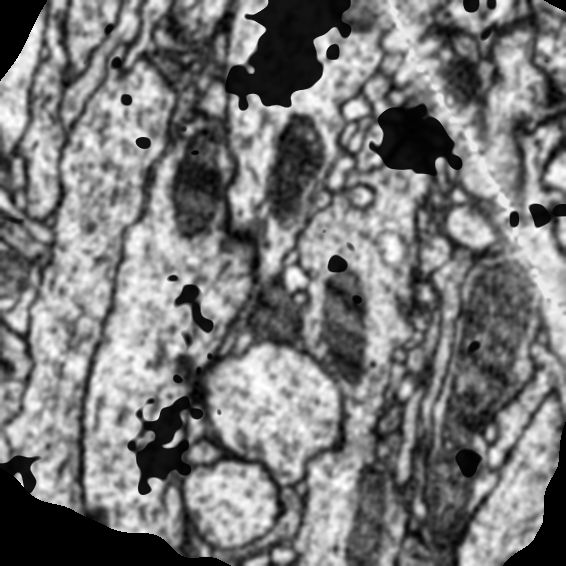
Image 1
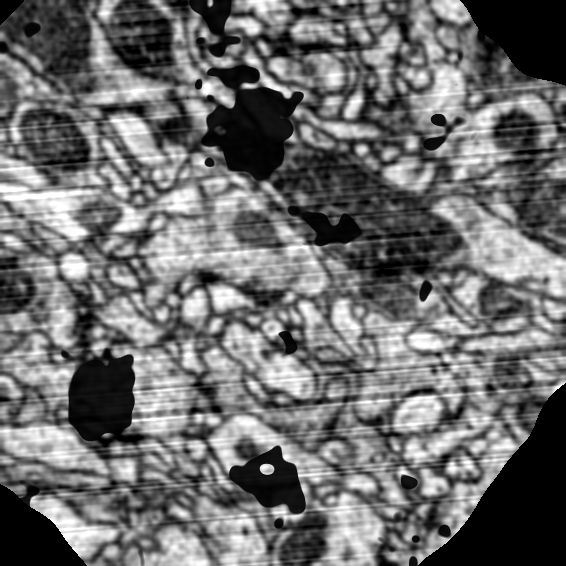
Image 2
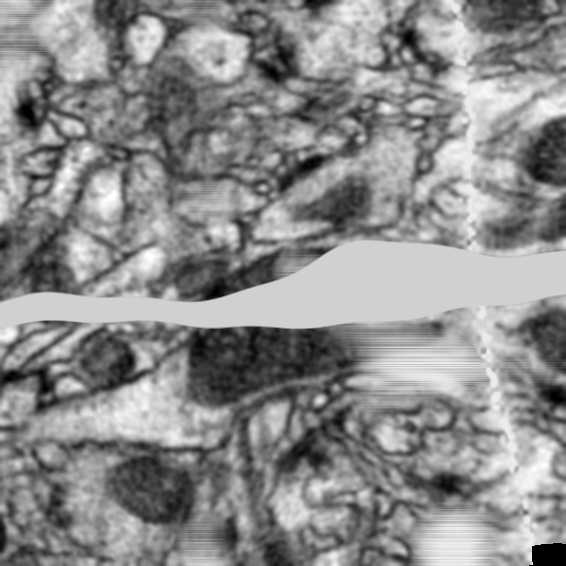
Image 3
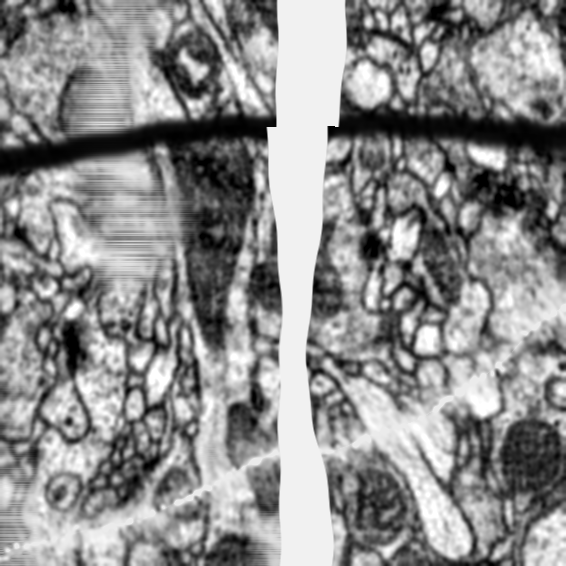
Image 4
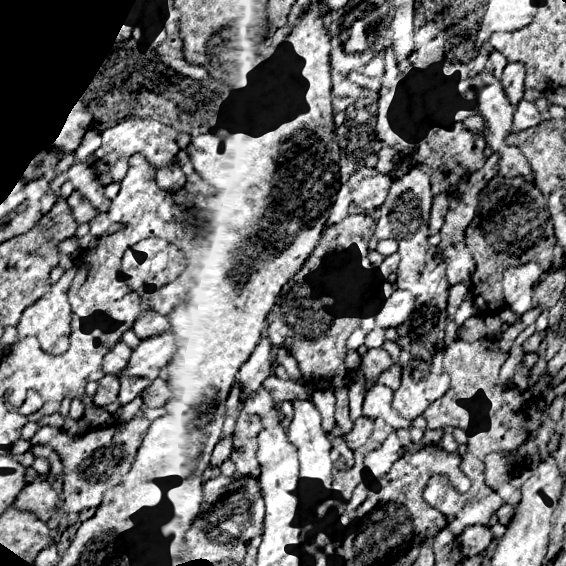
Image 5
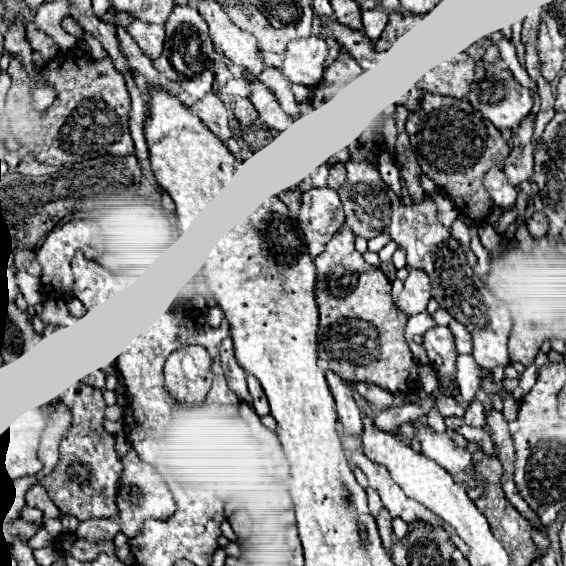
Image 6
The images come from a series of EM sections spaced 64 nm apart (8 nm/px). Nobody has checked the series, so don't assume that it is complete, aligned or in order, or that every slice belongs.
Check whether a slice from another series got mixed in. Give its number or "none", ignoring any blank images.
1

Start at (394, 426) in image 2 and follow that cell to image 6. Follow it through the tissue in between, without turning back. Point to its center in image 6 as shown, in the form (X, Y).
(303, 65)

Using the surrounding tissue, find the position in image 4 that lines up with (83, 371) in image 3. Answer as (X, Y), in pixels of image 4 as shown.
(179, 41)

